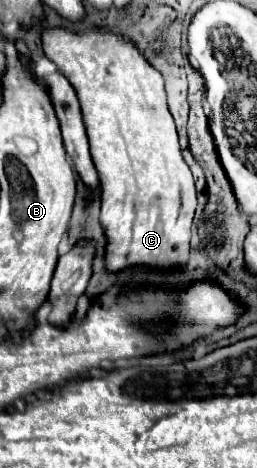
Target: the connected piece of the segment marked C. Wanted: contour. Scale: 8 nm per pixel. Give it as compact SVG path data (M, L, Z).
M46 29L42 31L44 53L56 63L78 93L86 133L90 139L92 161L98 169L102 183L102 213L100 223L108 237L106 267L120 271L128 265L154 265L172 267L184 265L190 253L190 225L196 211L196 189L192 173L182 159L174 119L166 105L166 91L162 75L144 61L140 51L124 37L104 31L68 31Z

